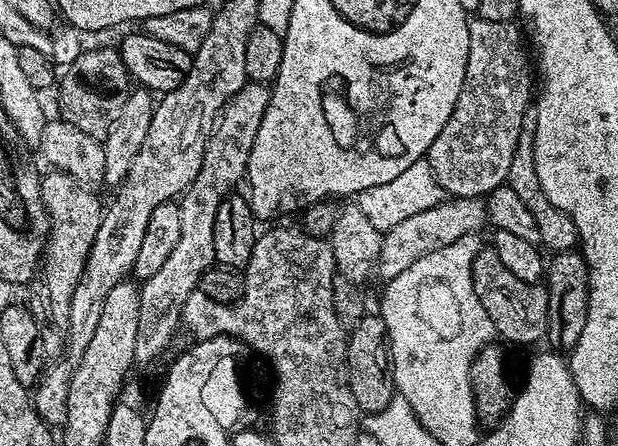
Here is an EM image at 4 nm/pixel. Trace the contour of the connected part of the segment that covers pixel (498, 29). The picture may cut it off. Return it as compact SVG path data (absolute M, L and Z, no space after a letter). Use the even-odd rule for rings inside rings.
M481 18L470 20L464 86L460 90L460 98L456 98L452 118L448 118L428 153L433 179L443 193L451 197L482 198L506 184L518 140L524 135L522 119L526 116L526 107L532 104L532 56L526 53L523 29L516 25L514 22L488 22Z

